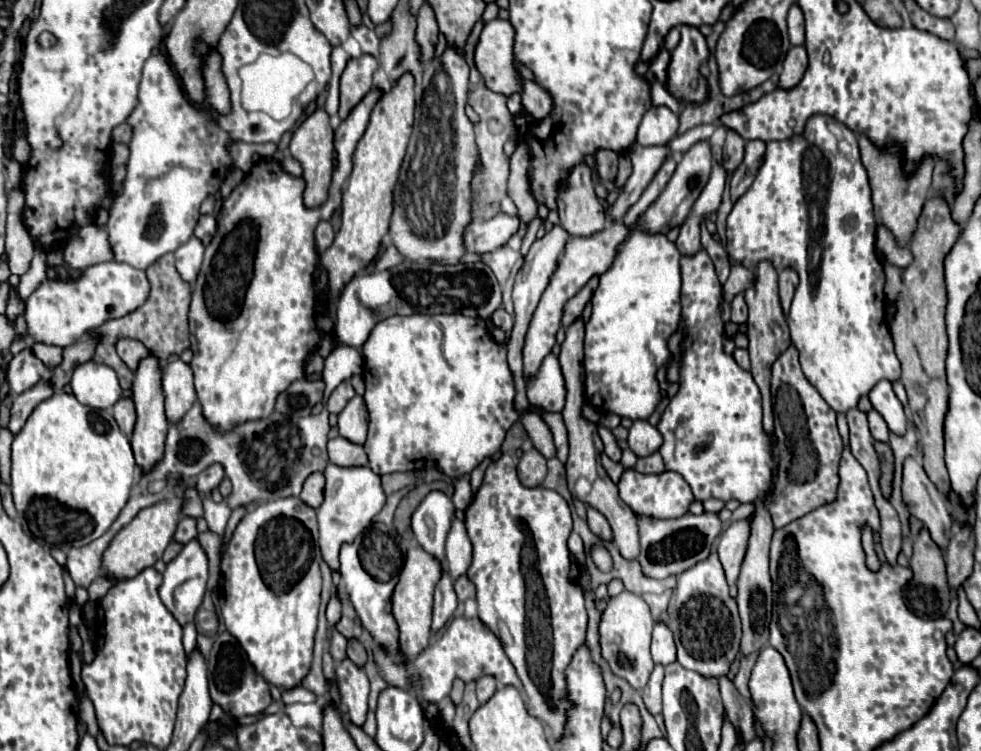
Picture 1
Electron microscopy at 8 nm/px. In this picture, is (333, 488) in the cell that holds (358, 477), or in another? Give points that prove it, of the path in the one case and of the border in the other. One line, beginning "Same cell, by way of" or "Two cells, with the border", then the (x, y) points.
Same cell, by way of (335, 499)

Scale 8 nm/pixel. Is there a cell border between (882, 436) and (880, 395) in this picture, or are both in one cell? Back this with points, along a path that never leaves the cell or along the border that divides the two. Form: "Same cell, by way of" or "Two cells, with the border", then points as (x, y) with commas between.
Two cells, with the border (871, 408), (879, 412), (879, 414), (885, 419), (885, 422), (889, 427), (890, 433)

